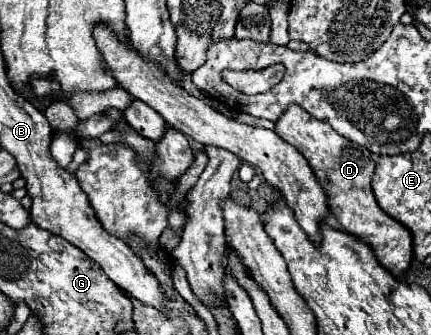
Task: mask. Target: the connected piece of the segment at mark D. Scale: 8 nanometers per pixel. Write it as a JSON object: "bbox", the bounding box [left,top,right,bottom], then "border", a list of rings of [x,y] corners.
{"bbox":[274,105,412,275],"border":[[[290,105],[282,113],[274,131],[278,137],[282,137],[286,143],[294,145],[306,157],[318,183],[322,185],[322,189],[326,189],[324,193],[328,195],[332,215],[340,221],[344,231],[350,235],[356,235],[360,241],[368,243],[374,249],[374,255],[380,261],[380,265],[386,267],[390,273],[394,273],[394,275],[404,273],[412,259],[412,235],[402,223],[398,223],[396,219],[386,215],[380,209],[380,205],[376,203],[376,197],[370,187],[372,173],[376,167],[372,153],[368,149],[348,141],[346,137],[338,135],[328,123],[314,119],[298,105]]]}

